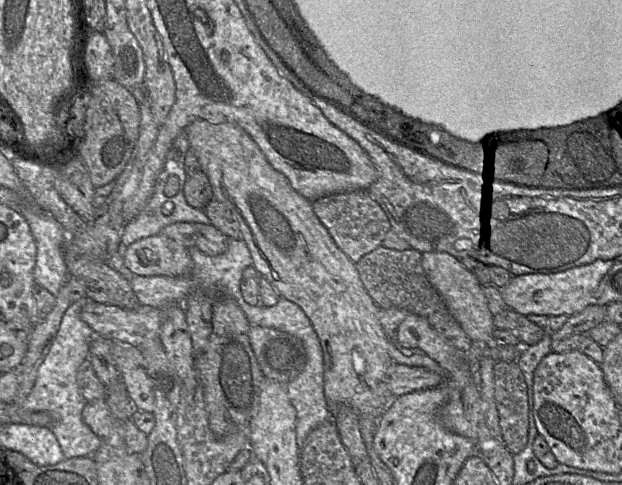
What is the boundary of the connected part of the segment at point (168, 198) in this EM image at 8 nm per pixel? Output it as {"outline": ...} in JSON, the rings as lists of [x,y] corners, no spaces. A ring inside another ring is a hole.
{"outline":[[[181,133],[173,143],[167,156],[164,168],[157,178],[153,193],[143,210],[122,229],[121,245],[128,247],[132,243],[152,235],[160,234],[167,225],[176,222],[191,222],[209,224],[204,210],[190,206],[184,196],[184,184],[188,178],[183,162],[189,150],[189,140],[185,133]]]}

